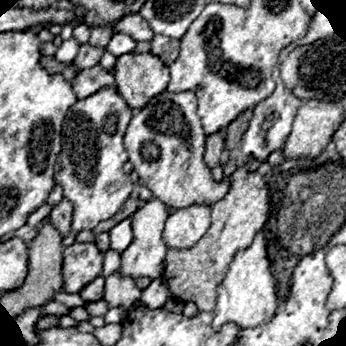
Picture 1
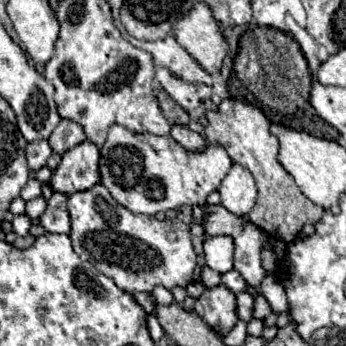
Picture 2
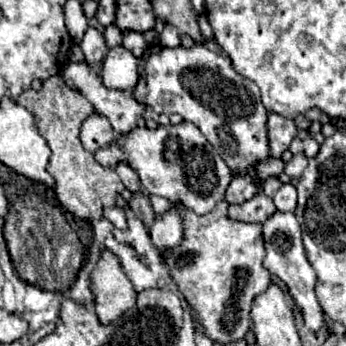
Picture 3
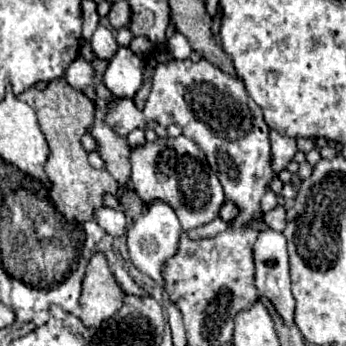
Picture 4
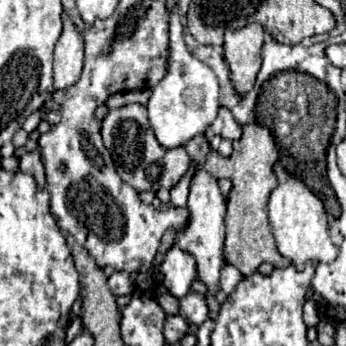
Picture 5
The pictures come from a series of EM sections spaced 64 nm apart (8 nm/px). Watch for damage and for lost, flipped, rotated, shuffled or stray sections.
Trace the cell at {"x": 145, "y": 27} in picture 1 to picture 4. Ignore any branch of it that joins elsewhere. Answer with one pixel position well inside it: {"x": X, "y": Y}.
{"x": 277, "y": 220}

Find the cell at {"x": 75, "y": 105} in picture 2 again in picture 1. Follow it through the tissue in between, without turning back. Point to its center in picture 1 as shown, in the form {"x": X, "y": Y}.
{"x": 248, "y": 41}

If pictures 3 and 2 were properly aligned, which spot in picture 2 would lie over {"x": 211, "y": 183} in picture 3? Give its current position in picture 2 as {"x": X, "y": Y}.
{"x": 111, "y": 158}

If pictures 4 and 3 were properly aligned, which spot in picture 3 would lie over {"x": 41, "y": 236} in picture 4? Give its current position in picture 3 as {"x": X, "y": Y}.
{"x": 53, "y": 239}

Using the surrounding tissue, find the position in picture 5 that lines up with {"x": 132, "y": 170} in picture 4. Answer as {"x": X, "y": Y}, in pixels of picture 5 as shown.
{"x": 189, "y": 171}

